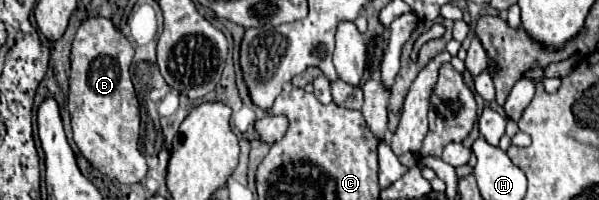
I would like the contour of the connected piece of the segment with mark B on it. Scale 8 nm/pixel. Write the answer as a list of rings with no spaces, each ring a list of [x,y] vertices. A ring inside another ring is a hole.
[[[87,17],[73,39],[69,113],[73,139],[83,157],[101,173],[119,183],[137,183],[147,173],[145,157],[139,151],[139,103],[131,83],[129,65],[133,47],[107,17]]]

